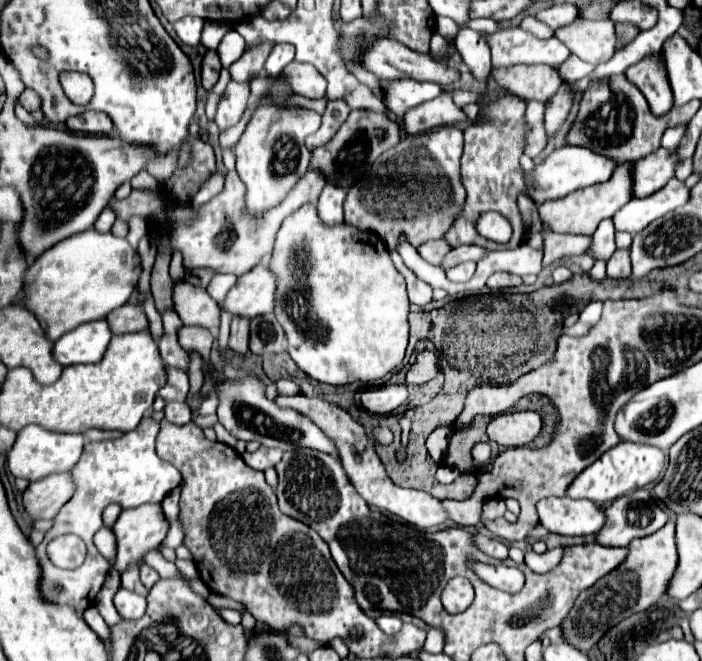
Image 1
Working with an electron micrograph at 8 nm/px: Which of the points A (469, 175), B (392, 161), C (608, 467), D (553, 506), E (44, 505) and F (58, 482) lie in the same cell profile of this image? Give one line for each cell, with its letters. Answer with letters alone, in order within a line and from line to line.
A
B
C
D
E F

